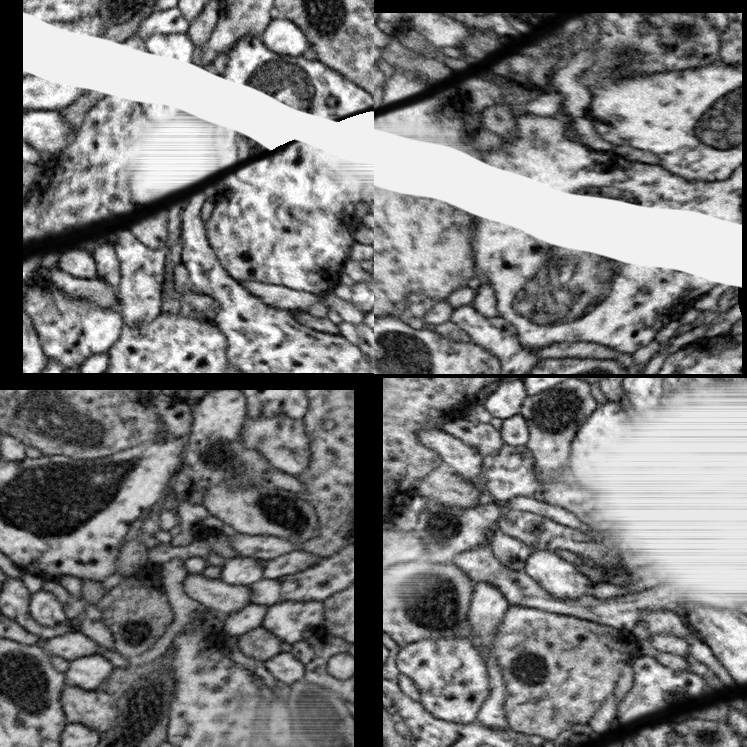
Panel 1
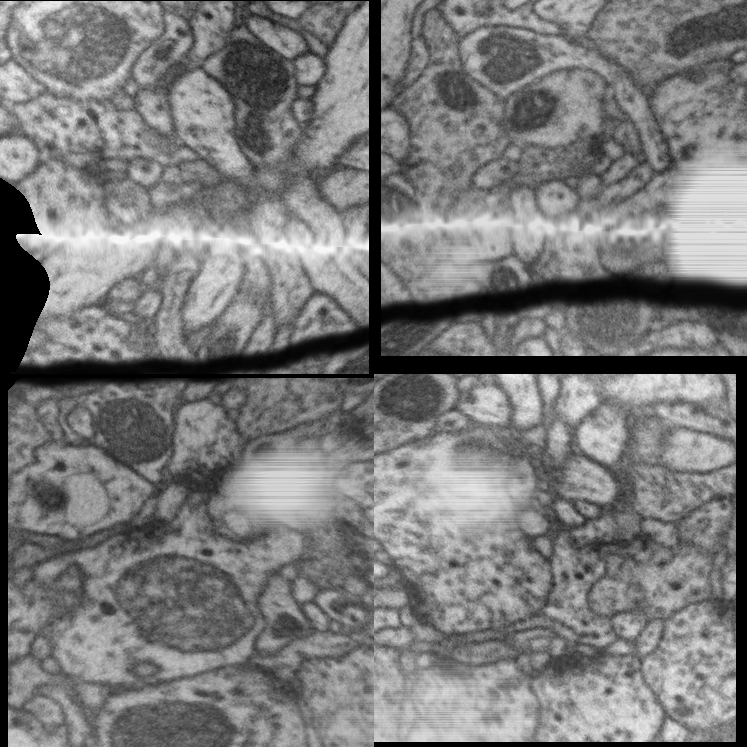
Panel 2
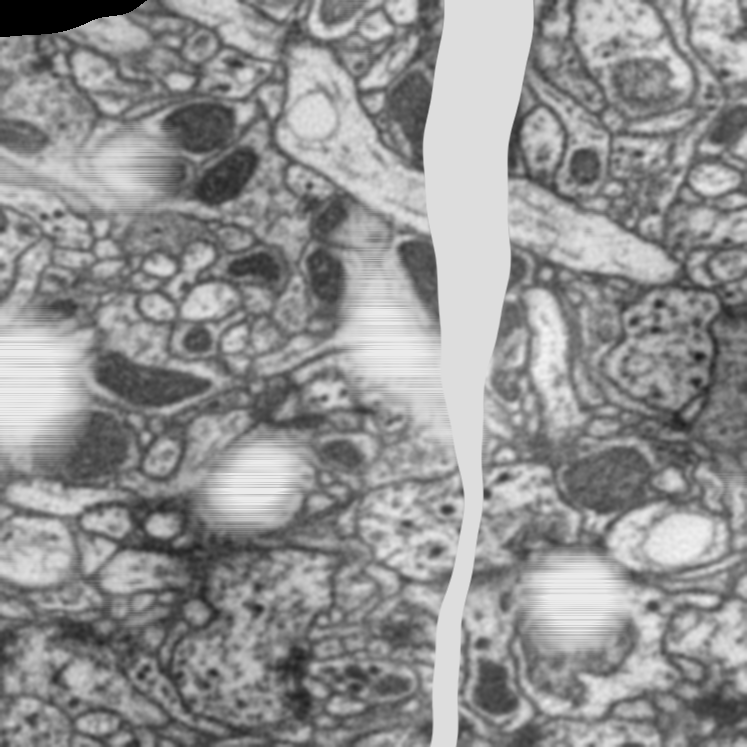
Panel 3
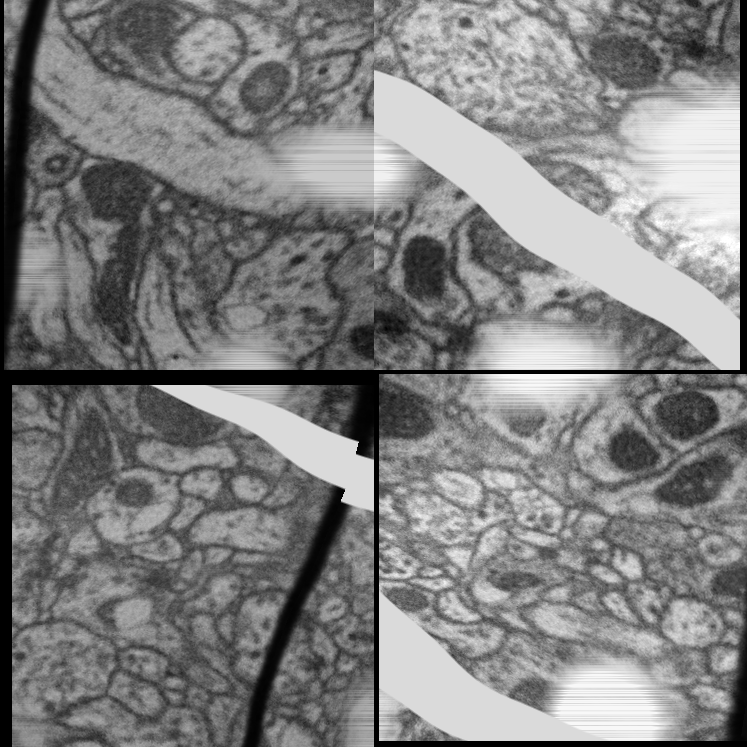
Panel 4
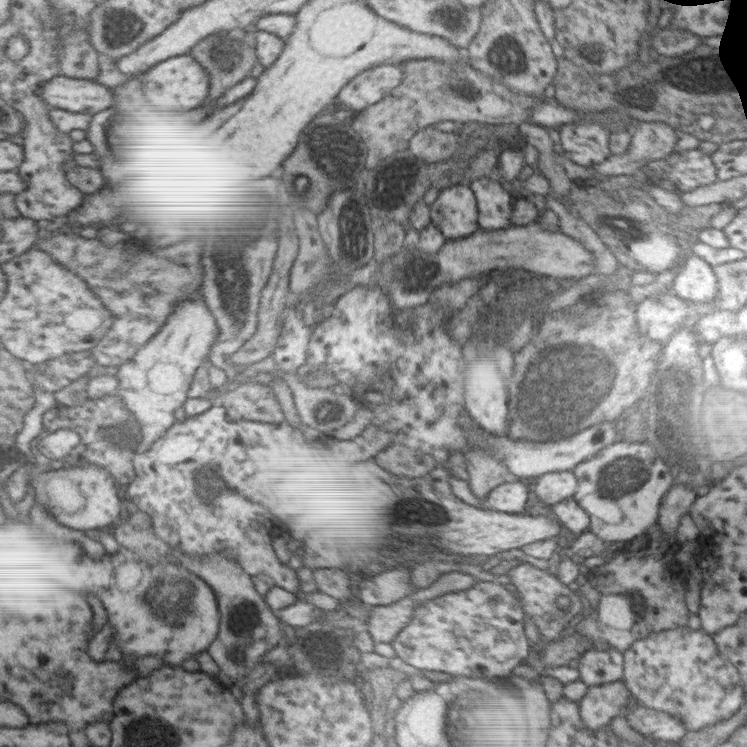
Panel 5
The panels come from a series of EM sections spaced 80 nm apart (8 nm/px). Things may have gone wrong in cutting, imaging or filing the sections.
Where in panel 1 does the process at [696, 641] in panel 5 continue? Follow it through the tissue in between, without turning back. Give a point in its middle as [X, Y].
[68, 330]

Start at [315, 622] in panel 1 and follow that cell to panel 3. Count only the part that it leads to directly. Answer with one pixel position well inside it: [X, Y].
[208, 301]

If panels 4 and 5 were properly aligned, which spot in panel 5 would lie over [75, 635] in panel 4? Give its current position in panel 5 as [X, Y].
[665, 643]

